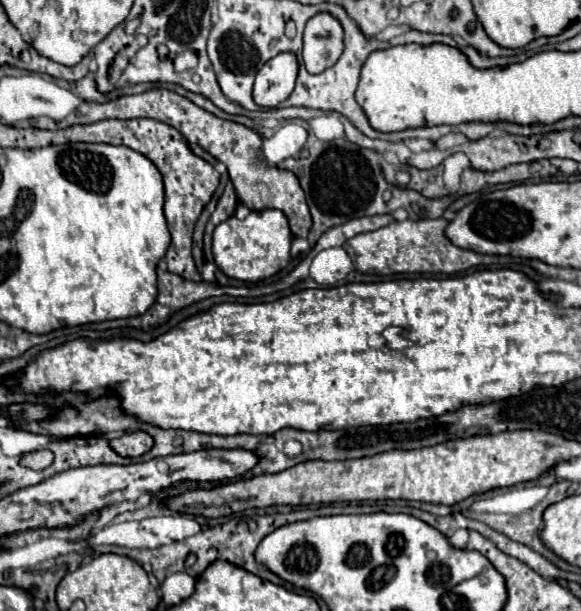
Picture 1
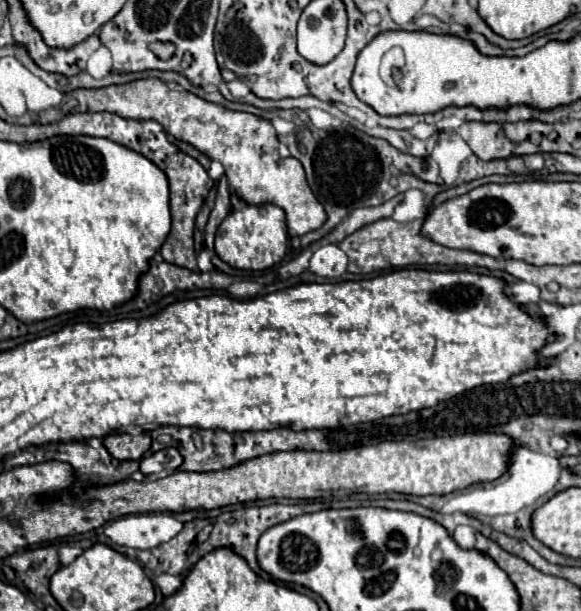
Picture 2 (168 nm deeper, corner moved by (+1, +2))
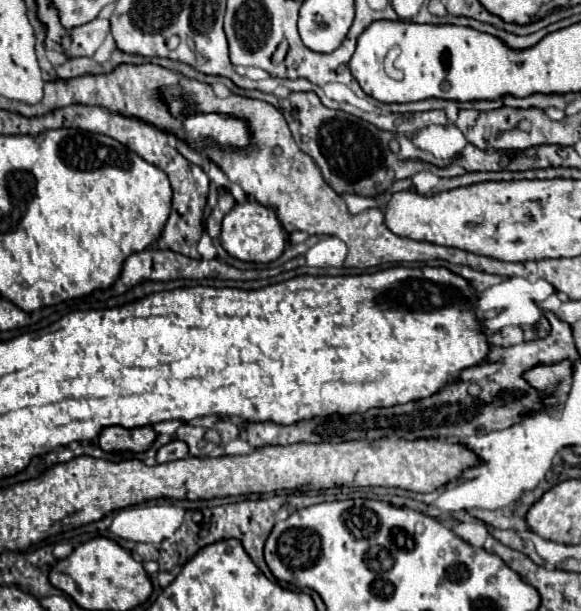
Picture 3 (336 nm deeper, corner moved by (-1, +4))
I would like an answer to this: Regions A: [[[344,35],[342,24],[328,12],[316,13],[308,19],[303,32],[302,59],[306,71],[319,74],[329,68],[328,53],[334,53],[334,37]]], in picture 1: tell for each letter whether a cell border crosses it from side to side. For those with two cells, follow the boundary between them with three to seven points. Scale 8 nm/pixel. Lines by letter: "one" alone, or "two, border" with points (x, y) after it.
A: one

